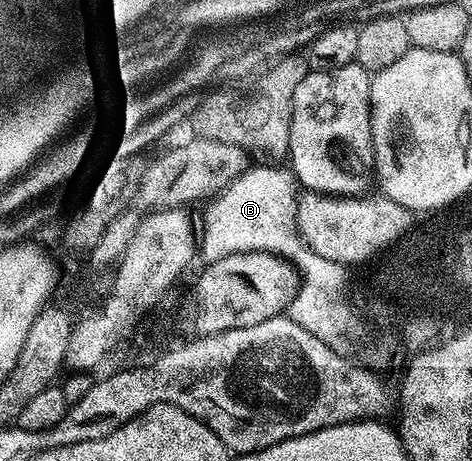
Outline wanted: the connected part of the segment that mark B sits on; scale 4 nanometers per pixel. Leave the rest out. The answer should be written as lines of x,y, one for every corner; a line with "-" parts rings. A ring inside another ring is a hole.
276,166
250,168
211,203
204,234
202,230
202,246
208,249
209,259
265,250
268,254
278,254
289,260
300,258
300,262
304,262
300,248
305,244
294,229
294,178
287,169
284,170

